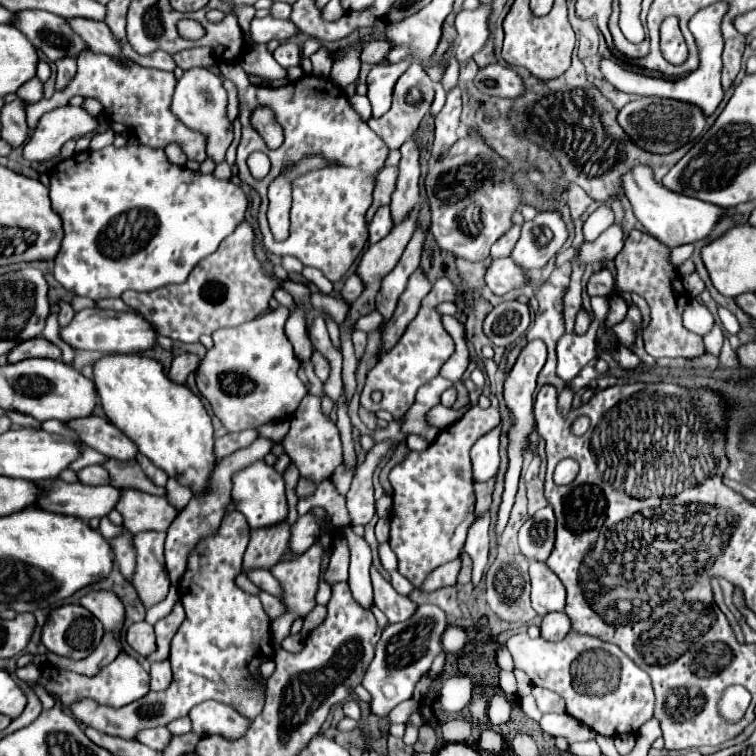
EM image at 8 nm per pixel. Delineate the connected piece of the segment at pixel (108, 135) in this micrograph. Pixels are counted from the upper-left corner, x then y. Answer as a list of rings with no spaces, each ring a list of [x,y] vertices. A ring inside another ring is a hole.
[[[101,129],[91,137],[91,149],[103,149],[113,143],[113,129]]]

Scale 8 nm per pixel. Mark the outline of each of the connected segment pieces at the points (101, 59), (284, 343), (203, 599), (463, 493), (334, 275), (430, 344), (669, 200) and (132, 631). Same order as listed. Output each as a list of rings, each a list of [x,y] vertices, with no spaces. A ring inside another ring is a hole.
[[[93,51],[79,55],[77,67],[79,67],[77,75],[65,91],[57,91],[51,99],[47,99],[47,101],[41,99],[26,108],[26,122],[29,131],[35,129],[37,121],[43,113],[57,109],[61,105],[69,105],[71,97],[81,95],[81,97],[93,97],[93,99],[101,101],[105,117],[109,121],[129,127],[135,133],[135,137],[139,139],[139,143],[149,145],[149,147],[159,147],[159,149],[167,147],[169,143],[177,143],[183,149],[183,153],[187,155],[187,159],[193,159],[197,163],[203,163],[207,159],[205,141],[203,141],[205,137],[187,129],[181,121],[177,121],[177,117],[169,109],[171,93],[173,93],[173,85],[175,85],[175,77],[169,71],[149,69],[149,67],[141,67],[137,63],[131,63],[129,67],[123,67],[123,65],[119,67],[119,63],[113,61],[111,57],[97,55]]]
[[[279,305],[275,311],[267,311],[241,327],[213,333],[215,345],[201,359],[195,379],[199,393],[211,403],[213,413],[227,431],[257,429],[271,421],[289,421],[307,395],[307,387],[297,375],[301,361],[295,357],[293,345],[283,333],[285,319],[287,315]]]
[[[235,511],[235,513],[229,513],[223,517],[217,535],[203,539],[191,551],[187,571],[179,583],[179,595],[181,595],[183,607],[187,611],[187,617],[171,641],[171,663],[175,663],[175,679],[169,683],[169,687],[165,691],[149,691],[143,699],[137,699],[135,703],[123,705],[119,709],[103,707],[99,703],[93,703],[91,699],[83,699],[71,707],[73,715],[83,725],[93,727],[105,735],[135,739],[135,735],[143,729],[165,727],[173,719],[187,717],[189,711],[203,701],[219,701],[229,707],[235,707],[235,711],[239,711],[247,719],[253,719],[255,715],[261,713],[263,695],[265,695],[265,677],[261,677],[259,667],[263,661],[267,661],[275,655],[275,649],[273,649],[273,641],[271,641],[271,633],[269,633],[271,619],[265,613],[259,597],[245,593],[243,589],[239,589],[235,585],[235,575],[241,571],[241,561],[243,561],[247,541],[249,541],[247,519],[239,511]]]
[[[475,405],[463,419],[459,419],[459,423],[443,429],[425,451],[409,451],[409,455],[391,469],[389,481],[393,485],[393,509],[389,517],[389,545],[399,559],[399,573],[415,587],[421,587],[433,569],[461,553],[467,529],[475,519],[469,449],[499,421],[497,407],[481,409]]]
[[[219,63],[225,79],[231,79],[239,95],[239,121],[241,121],[241,141],[237,147],[237,167],[239,179],[255,187],[263,199],[263,217],[259,217],[259,231],[263,235],[263,247],[267,253],[285,257],[293,255],[303,265],[323,271],[329,281],[341,281],[355,259],[363,253],[367,243],[367,221],[365,213],[371,207],[371,193],[375,187],[375,177],[383,169],[387,159],[387,145],[369,129],[369,125],[359,117],[359,113],[349,103],[345,91],[331,83],[329,77],[303,75],[301,79],[287,83],[279,89],[251,85],[239,63]],[[269,105],[277,113],[277,121],[283,125],[285,141],[279,149],[267,149],[265,141],[249,123],[249,115],[255,107]],[[253,151],[263,151],[271,161],[271,171],[263,179],[253,179],[247,167],[247,157]],[[321,155],[329,161],[327,167],[315,169],[293,179],[293,205],[291,205],[291,235],[287,241],[277,243],[267,225],[267,187],[273,179],[283,175],[293,163],[303,157]],[[357,169],[357,171],[341,171]]]
[[[441,277],[435,281],[433,289],[421,303],[417,317],[409,323],[409,327],[405,329],[405,333],[401,335],[397,345],[393,349],[389,349],[385,355],[381,355],[379,363],[369,371],[363,393],[361,393],[361,401],[363,401],[365,409],[369,409],[369,411],[385,409],[393,415],[395,421],[399,421],[399,417],[403,417],[407,409],[411,407],[417,389],[423,383],[427,383],[429,379],[439,375],[439,369],[443,367],[443,363],[453,355],[455,343],[453,343],[451,335],[445,331],[445,327],[441,323],[441,313],[437,311],[437,307],[443,301],[455,301],[457,293],[459,291],[457,291],[455,283],[451,283],[451,279]],[[373,391],[381,391],[381,395],[383,395],[381,403],[371,401]]]
[[[635,165],[621,177],[621,189],[627,197],[627,201],[633,207],[633,215],[637,221],[645,227],[649,235],[665,243],[667,247],[677,247],[685,243],[695,243],[709,235],[713,225],[719,221],[719,215],[723,215],[721,207],[715,207],[711,203],[699,201],[695,197],[679,195],[675,191],[669,191],[663,187],[663,183],[655,181],[653,169],[649,165]]]
[[[141,621],[141,623],[133,623],[127,633],[125,633],[125,639],[127,639],[127,645],[137,651],[139,655],[147,657],[155,651],[155,633],[153,633],[153,625]]]

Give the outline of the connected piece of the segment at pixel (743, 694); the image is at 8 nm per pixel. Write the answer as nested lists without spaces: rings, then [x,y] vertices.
[[[729,687],[727,693],[723,693],[719,699],[719,715],[729,723],[737,723],[745,715],[749,701],[751,695],[743,687]]]

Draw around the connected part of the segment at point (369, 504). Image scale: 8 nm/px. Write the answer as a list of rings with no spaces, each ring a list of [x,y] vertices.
[[[389,441],[377,443],[369,453],[367,459],[357,465],[351,487],[347,491],[347,511],[351,517],[351,525],[367,525],[375,515],[375,499],[373,499],[373,483],[371,475],[375,465],[381,461],[381,457],[391,449]]]

